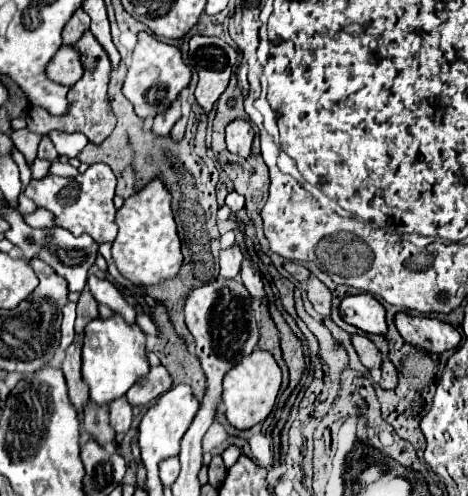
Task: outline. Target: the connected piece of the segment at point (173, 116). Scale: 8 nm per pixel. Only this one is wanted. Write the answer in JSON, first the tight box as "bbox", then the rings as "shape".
{"bbox":[153,97,181,137],"shape":[[[181,97],[177,101],[173,101],[171,109],[165,109],[163,113],[159,113],[155,117],[155,123],[153,123],[153,131],[155,135],[161,135],[161,137],[167,137],[171,127],[175,125],[175,121],[181,117]]]}

